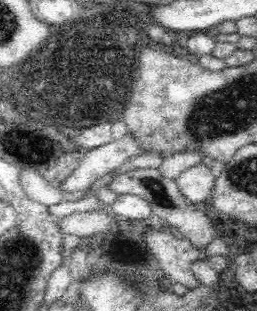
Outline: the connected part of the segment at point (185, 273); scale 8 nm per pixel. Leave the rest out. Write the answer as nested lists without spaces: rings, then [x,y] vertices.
[[[148,228],[143,237],[146,239],[149,251],[158,259],[162,271],[169,275],[170,279],[182,283],[189,290],[202,285],[189,268],[190,261],[203,255],[201,249],[194,247],[191,241],[177,238],[165,230],[153,231]]]

